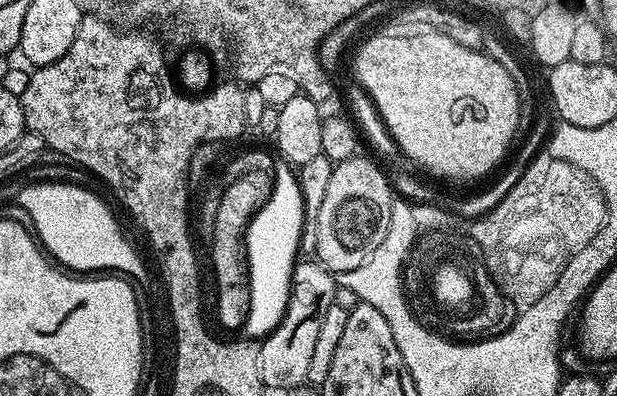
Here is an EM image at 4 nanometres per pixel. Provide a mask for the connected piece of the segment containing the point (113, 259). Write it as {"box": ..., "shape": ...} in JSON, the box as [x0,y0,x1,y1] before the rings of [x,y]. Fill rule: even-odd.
{"box":[16,182,143,278],"shape":[[[35,182],[26,184],[16,202],[32,216],[37,241],[59,267],[79,278],[118,278],[118,268],[143,278],[138,261],[111,222],[115,211],[100,198],[97,193],[68,183]]]}

